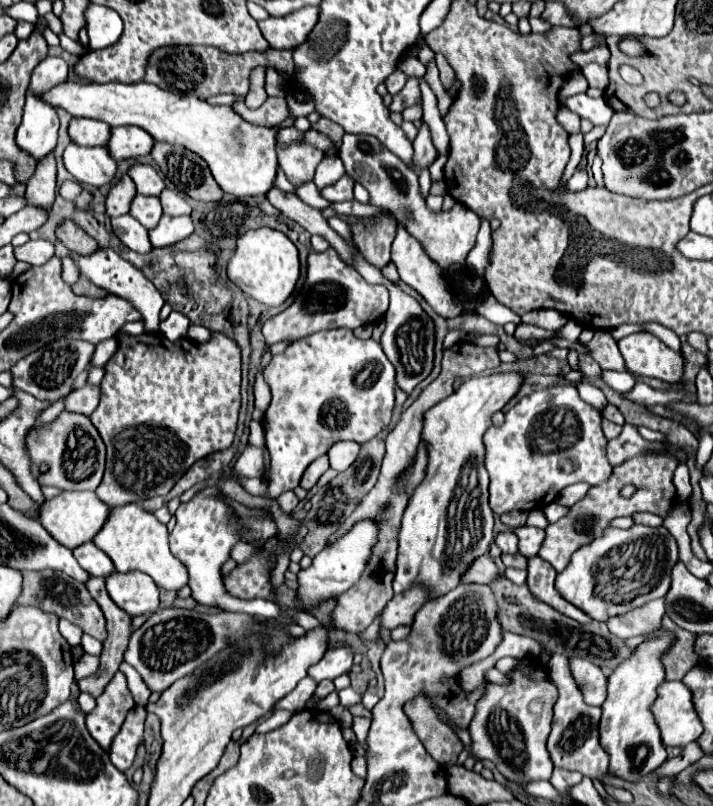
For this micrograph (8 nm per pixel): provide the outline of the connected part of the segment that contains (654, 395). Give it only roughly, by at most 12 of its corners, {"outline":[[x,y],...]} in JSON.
{"outline":[[638,382],[624,394],[642,406],[668,404],[676,400],[694,402],[696,388],[686,384],[688,394],[674,390],[654,390]]}

